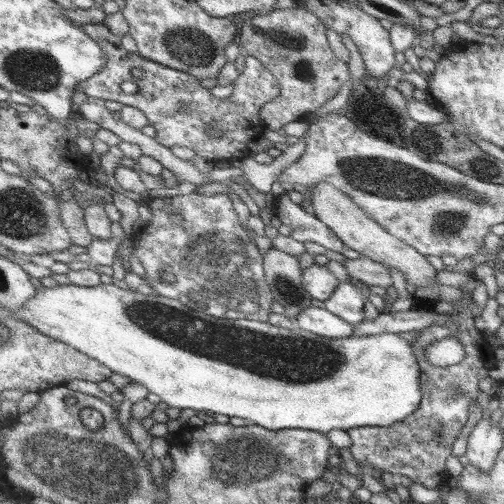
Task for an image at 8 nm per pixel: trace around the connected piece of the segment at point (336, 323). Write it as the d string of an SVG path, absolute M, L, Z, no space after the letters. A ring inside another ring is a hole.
M313 305L302 310L294 323L297 328L328 338L346 338L352 335L355 329L354 325L338 318L325 308Z

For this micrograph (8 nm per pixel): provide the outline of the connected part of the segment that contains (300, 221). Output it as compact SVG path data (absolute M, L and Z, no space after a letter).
M286 194L276 197L275 216L284 226L290 226L290 236L298 242L314 242L324 248L341 253L345 244L316 215L308 213L300 205L294 204Z

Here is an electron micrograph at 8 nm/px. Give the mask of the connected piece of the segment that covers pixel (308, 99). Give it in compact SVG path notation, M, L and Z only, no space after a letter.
M301 5L255 15L242 26L238 43L250 56L263 62L280 85L280 94L260 109L260 120L266 129L278 131L291 122L305 119L334 98L340 86L350 80L349 66L332 54L326 31L320 19Z

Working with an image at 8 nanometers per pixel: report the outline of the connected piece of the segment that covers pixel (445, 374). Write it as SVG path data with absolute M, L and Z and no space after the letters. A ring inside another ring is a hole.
M476 281L470 282L466 288L460 288L464 292L464 297L451 302L455 304L455 310L452 313L444 314L449 316L447 324L433 324L420 331L415 341L410 343L412 350L416 350L416 358L419 361L421 375L421 400L418 409L400 422L395 422L387 427L361 427L360 429L350 429L347 433L350 436L350 452L354 460L371 468L378 468L382 472L390 472L390 474L400 474L410 478L416 484L422 484L426 488L436 488L436 486L445 486L448 484L450 476L446 471L446 461L448 460L452 444L471 414L472 408L477 402L480 394L478 382L480 378L486 378L490 369L495 368L498 360L495 358L494 348L488 341L488 336L484 335L475 327L475 318L468 309L468 301L472 301L471 294L476 287ZM447 336L453 336L463 344L464 358L459 363L452 366L434 366L425 359L425 350L431 346L435 340L442 340Z

